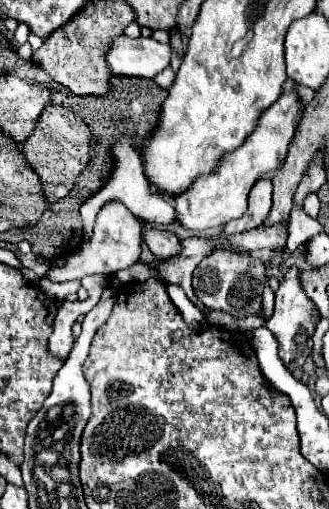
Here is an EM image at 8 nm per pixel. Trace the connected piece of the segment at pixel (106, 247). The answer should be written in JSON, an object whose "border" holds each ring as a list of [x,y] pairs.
{"border":[[[110,202],[106,204],[96,218],[94,234],[90,242],[84,242],[76,252],[68,256],[68,262],[60,268],[50,268],[46,276],[54,282],[64,282],[64,280],[80,280],[88,274],[108,274],[112,276],[118,270],[126,270],[134,264],[140,262],[142,254],[142,222],[128,212],[122,202]]]}

